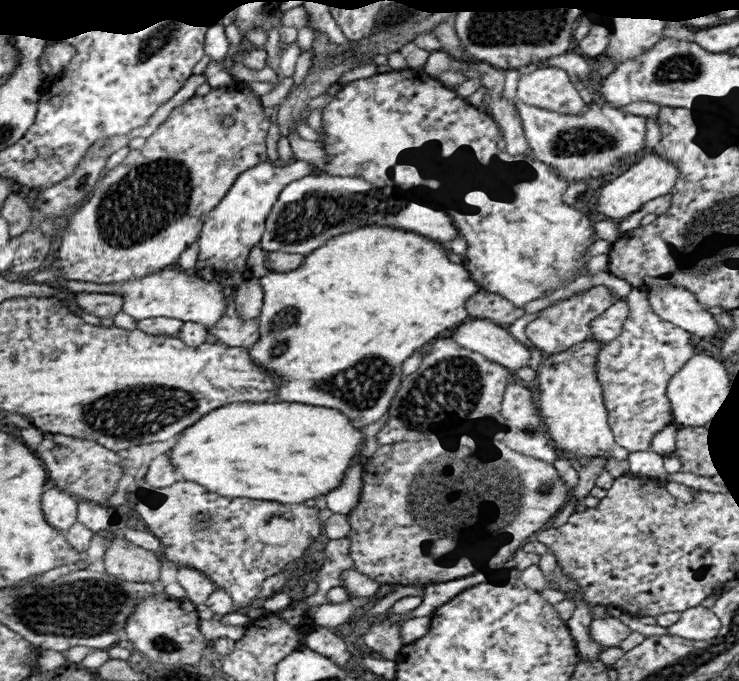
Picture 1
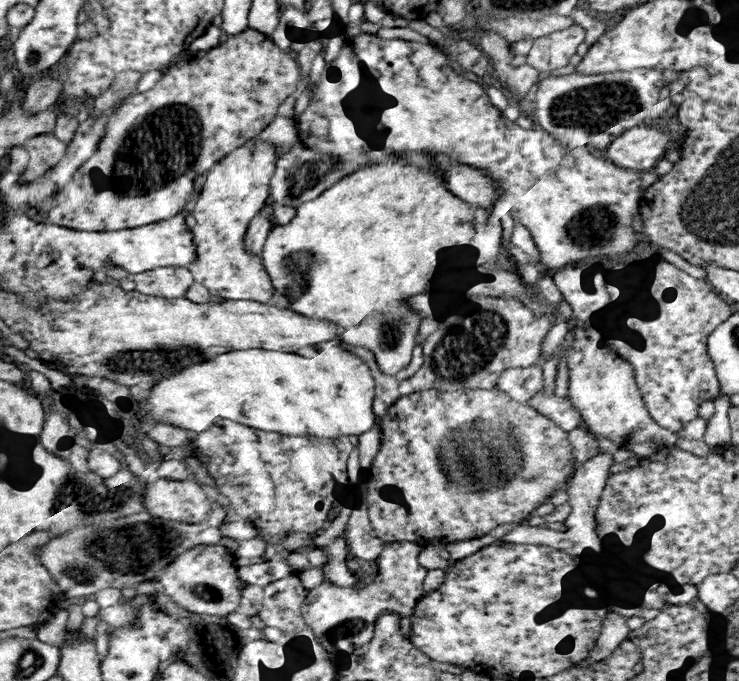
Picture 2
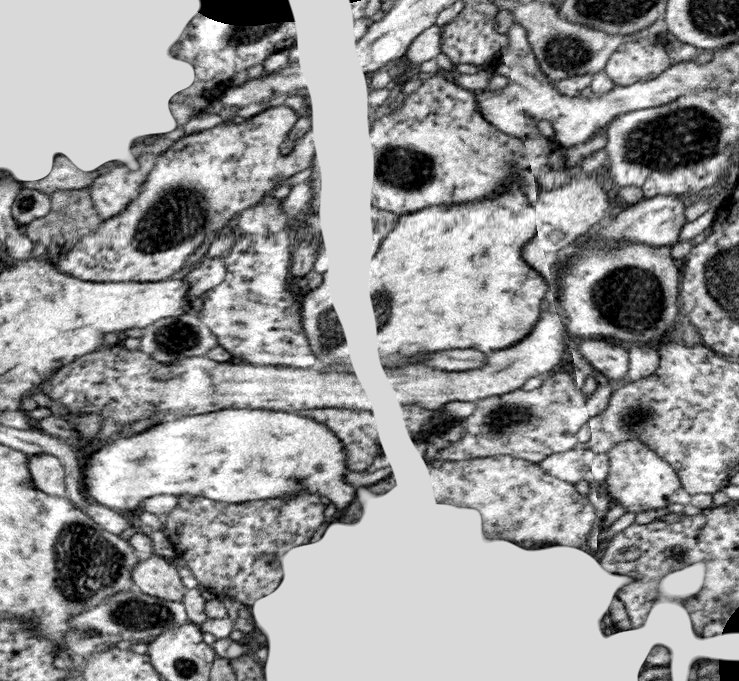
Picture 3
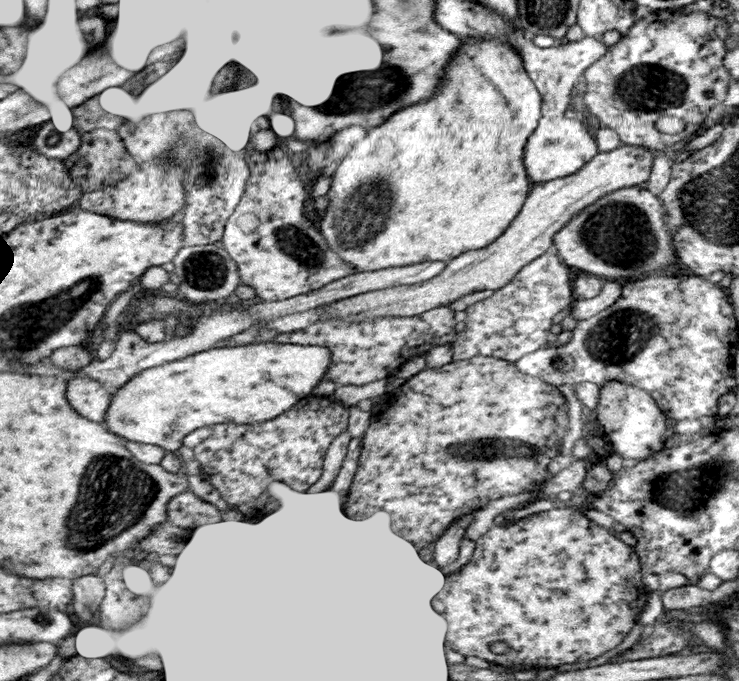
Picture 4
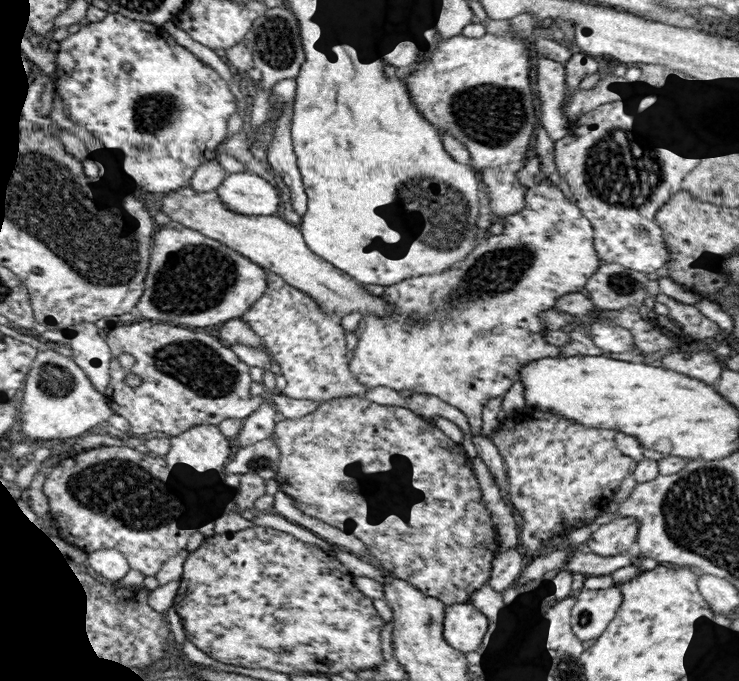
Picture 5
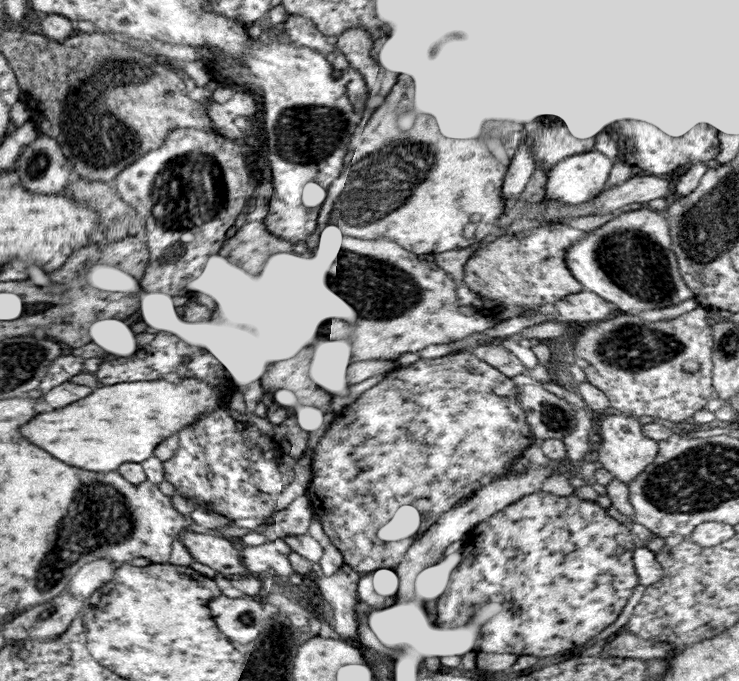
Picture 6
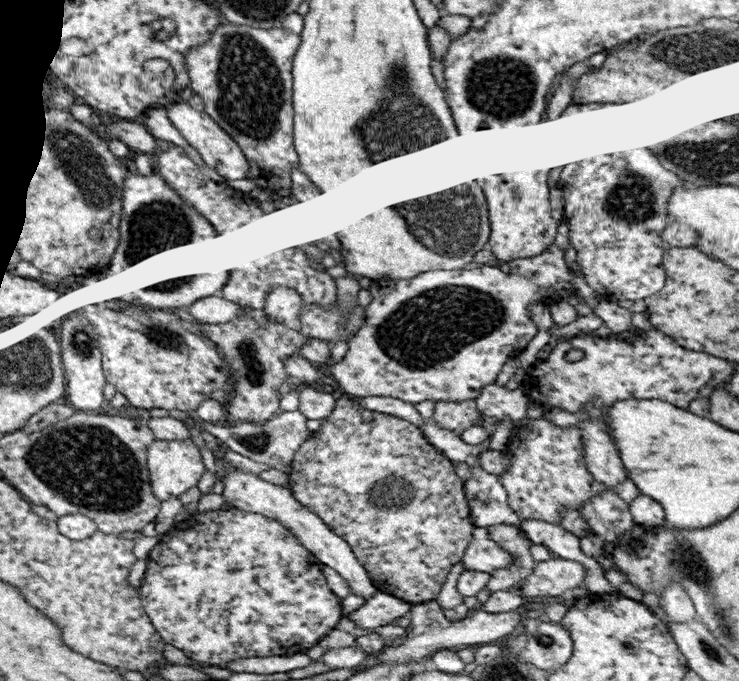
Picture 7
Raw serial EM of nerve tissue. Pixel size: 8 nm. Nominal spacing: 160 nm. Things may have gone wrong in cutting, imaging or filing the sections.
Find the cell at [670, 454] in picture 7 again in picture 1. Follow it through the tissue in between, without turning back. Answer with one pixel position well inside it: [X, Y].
[286, 453]

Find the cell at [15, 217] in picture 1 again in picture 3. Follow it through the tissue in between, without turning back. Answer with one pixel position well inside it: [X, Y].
[70, 218]

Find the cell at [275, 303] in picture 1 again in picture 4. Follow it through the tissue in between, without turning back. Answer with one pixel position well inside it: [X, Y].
[446, 178]

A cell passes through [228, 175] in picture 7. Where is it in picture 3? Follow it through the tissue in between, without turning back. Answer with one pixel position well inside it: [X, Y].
[554, 220]

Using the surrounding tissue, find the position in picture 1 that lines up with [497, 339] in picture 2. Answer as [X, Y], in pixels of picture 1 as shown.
[475, 386]

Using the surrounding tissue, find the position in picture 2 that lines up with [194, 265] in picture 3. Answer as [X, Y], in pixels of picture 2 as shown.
[176, 208]

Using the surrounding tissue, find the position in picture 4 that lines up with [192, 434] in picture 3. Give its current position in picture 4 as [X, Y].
[221, 366]

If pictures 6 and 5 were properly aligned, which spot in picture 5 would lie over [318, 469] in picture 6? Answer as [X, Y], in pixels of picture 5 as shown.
[485, 499]

